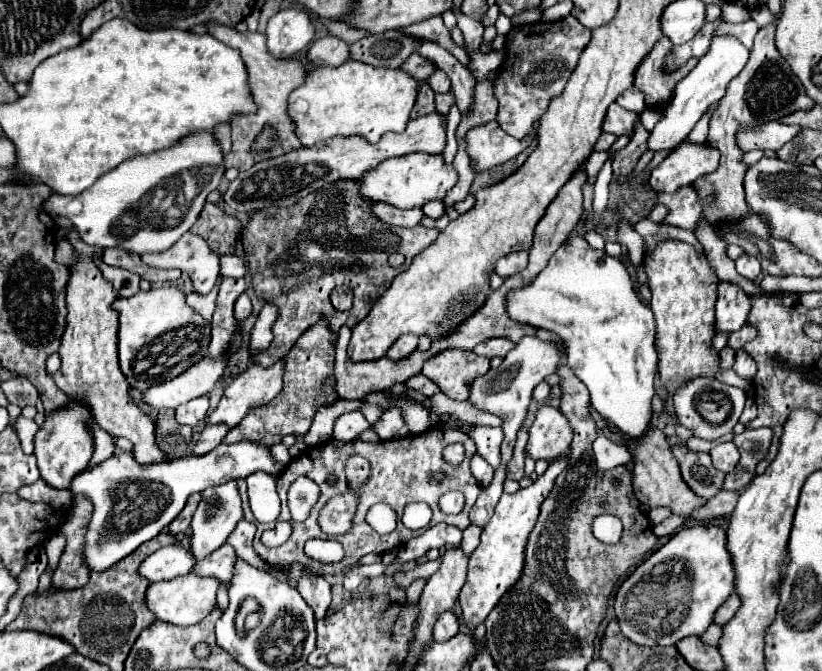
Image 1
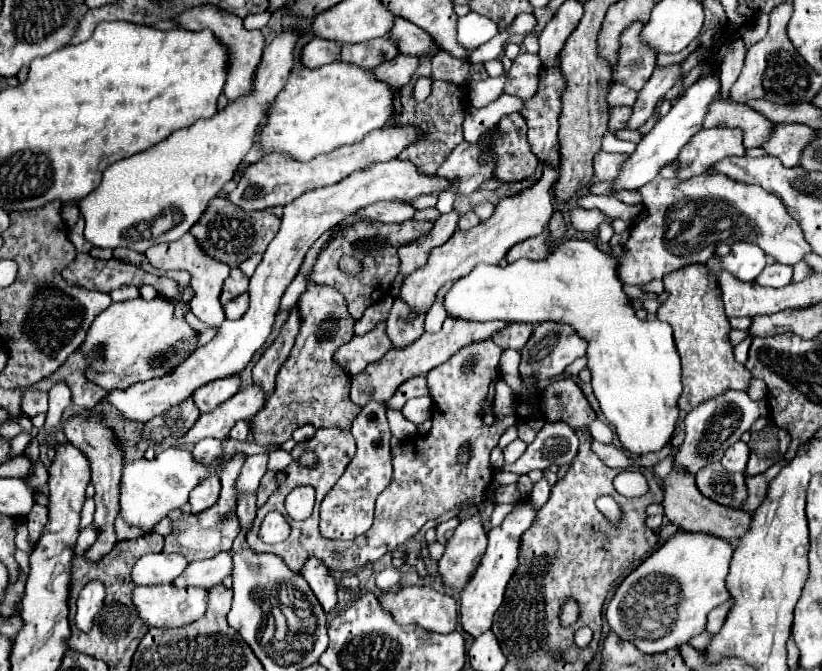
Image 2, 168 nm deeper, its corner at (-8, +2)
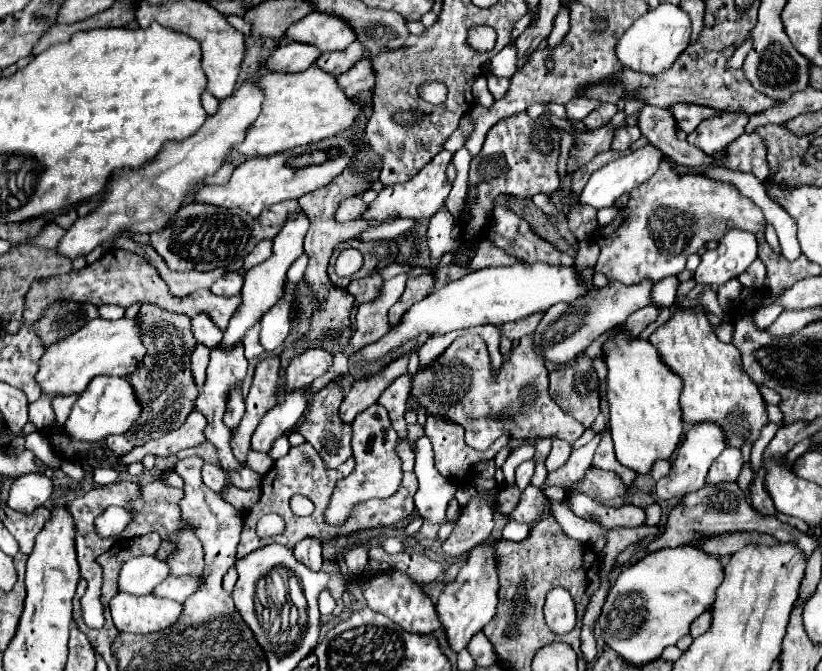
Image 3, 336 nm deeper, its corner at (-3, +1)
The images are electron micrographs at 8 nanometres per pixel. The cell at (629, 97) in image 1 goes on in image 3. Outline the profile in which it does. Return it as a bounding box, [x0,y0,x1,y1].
[566,97,600,121]

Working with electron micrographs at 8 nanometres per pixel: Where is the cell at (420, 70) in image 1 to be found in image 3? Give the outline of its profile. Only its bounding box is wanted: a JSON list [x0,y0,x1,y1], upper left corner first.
[336,57,374,99]

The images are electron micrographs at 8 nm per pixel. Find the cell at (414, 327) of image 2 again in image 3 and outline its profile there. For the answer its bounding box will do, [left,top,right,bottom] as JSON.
[388,273,436,323]

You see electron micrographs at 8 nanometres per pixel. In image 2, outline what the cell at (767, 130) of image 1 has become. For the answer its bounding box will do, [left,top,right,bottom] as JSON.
[703,100,775,148]

